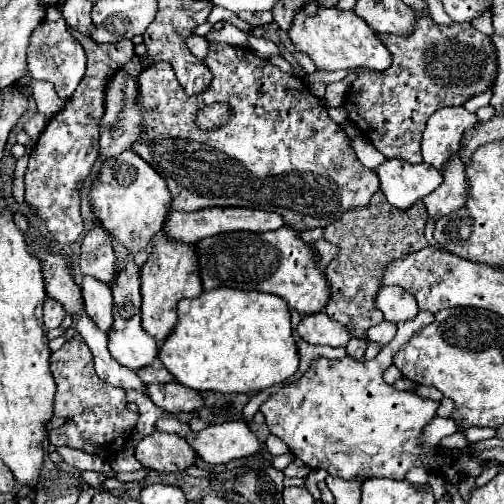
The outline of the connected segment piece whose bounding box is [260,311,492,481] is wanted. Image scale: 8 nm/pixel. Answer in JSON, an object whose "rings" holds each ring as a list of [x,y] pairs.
{"rings":[[[420,311],[416,319],[398,325],[396,337],[380,349],[372,361],[344,359],[316,359],[306,375],[274,393],[262,403],[260,411],[266,417],[270,433],[280,437],[290,453],[312,467],[326,469],[328,475],[346,481],[352,479],[406,479],[412,467],[422,467],[426,453],[432,455],[434,467],[444,481],[460,481],[464,477],[478,477],[486,469],[490,459],[480,459],[478,451],[470,445],[464,449],[446,449],[442,445],[424,447],[424,427],[436,417],[440,401],[422,399],[414,391],[396,391],[384,383],[382,373],[392,363],[394,353],[414,337],[416,331],[430,325],[432,313]]]}

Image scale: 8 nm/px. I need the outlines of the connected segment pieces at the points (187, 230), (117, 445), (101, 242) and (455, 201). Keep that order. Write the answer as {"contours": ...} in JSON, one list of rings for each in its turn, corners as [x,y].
{"contours":[[[[208,207],[202,211],[192,211],[192,213],[180,213],[180,211],[170,211],[168,219],[166,219],[166,229],[164,233],[170,235],[176,241],[184,241],[184,243],[196,243],[200,239],[218,235],[218,233],[226,233],[226,231],[272,231],[272,229],[280,229],[284,225],[282,215],[278,213],[270,213],[270,211],[262,211],[262,209],[246,209],[246,207]]],[[[68,339],[62,349],[54,351],[50,355],[50,369],[54,375],[54,381],[58,385],[56,399],[54,399],[54,411],[56,417],[64,417],[66,421],[58,427],[56,433],[48,433],[48,441],[56,447],[66,445],[80,449],[84,453],[98,455],[102,459],[112,459],[124,445],[128,433],[134,429],[138,421],[138,413],[130,411],[126,391],[118,387],[110,387],[110,383],[104,383],[96,371],[92,353],[86,347],[84,341]]],[[[94,219],[90,231],[82,239],[80,271],[82,275],[90,275],[106,283],[108,287],[112,287],[114,279],[118,277],[118,263],[112,247],[112,237],[102,227],[100,219]]],[[[454,155],[454,159],[450,161],[450,165],[446,165],[446,171],[442,175],[444,175],[442,187],[438,187],[438,191],[432,191],[424,199],[426,211],[434,223],[444,215],[460,209],[468,191],[464,167],[462,161],[458,161],[458,155]]]]}

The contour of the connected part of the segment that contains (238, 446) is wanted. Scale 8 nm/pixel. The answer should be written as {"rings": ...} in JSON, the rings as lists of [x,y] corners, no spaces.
{"rings":[[[244,421],[210,425],[198,433],[192,433],[186,441],[210,465],[256,455],[264,447],[264,443],[250,431]]]}

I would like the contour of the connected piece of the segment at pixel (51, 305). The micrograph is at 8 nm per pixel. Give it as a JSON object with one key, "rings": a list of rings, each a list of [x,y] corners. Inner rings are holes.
{"rings":[[[46,297],[46,299],[44,299],[44,325],[46,325],[48,329],[60,327],[64,315],[66,315],[66,309],[62,307],[62,303],[58,303],[58,301],[52,299],[52,297]]]}

